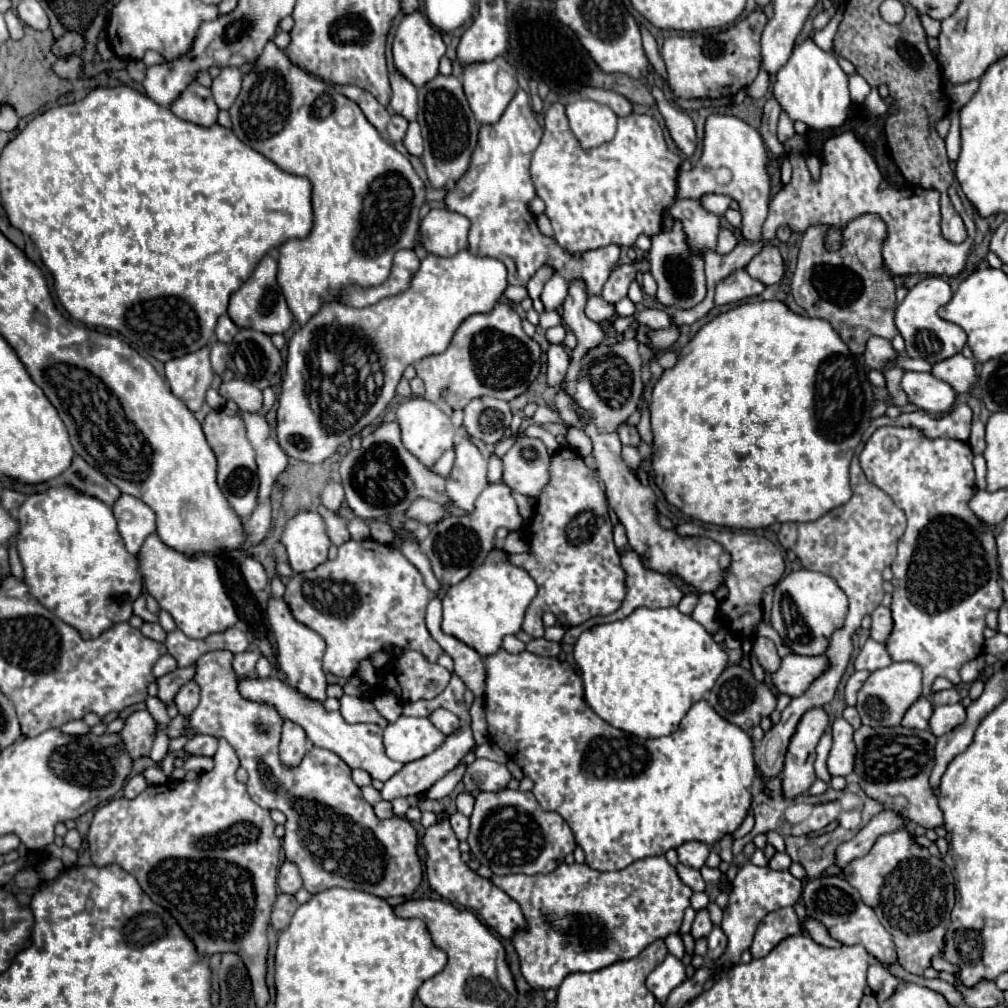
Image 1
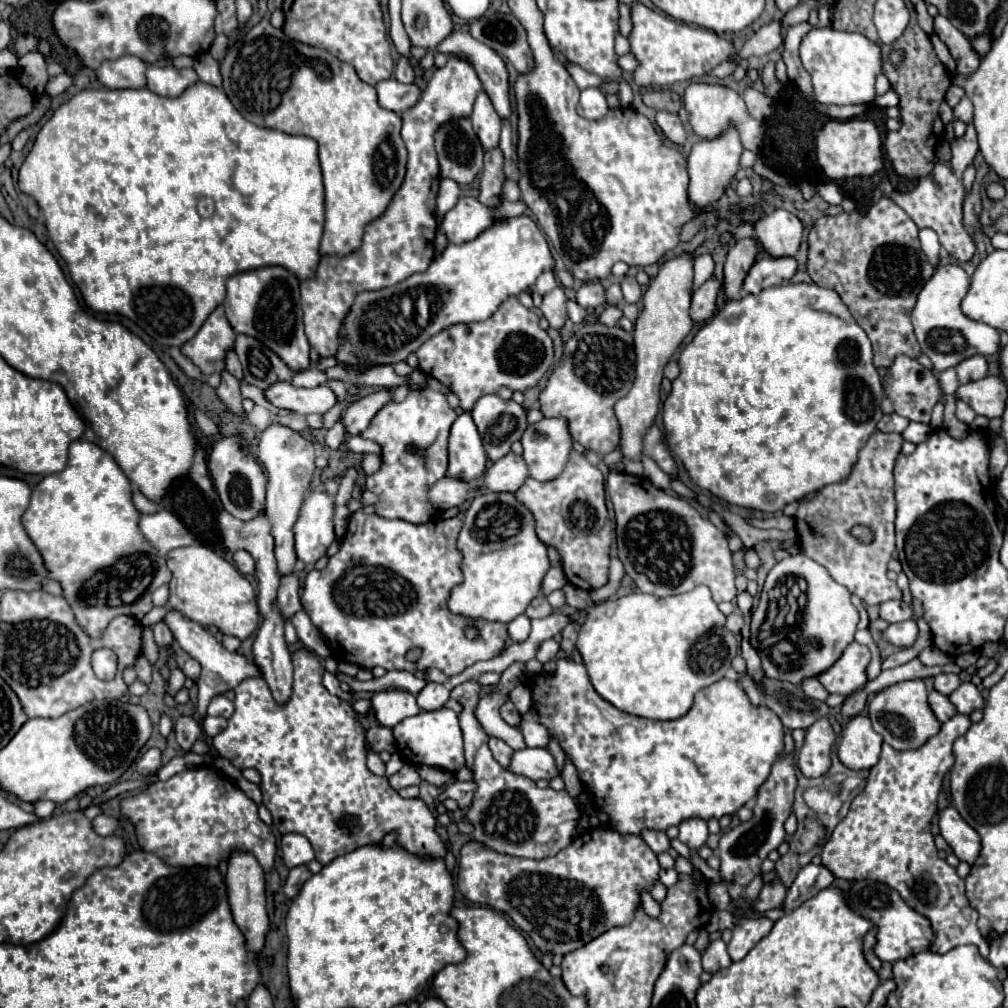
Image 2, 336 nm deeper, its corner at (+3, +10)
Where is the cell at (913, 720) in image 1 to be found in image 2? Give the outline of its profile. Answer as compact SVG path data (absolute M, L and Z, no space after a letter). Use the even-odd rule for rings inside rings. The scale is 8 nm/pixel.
M930 691L928 705L930 705L930 709L934 711L934 715L936 715L936 719L940 723L944 723L944 721L948 721L948 719L952 719L956 715L956 707L948 701L946 695L942 695L938 691Z

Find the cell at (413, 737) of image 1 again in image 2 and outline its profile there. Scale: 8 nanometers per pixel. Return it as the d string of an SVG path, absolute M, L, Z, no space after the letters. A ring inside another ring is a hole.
M436 709L436 711L422 711L414 717L400 721L394 729L396 751L408 765L428 765L438 767L450 773L456 773L464 767L464 745L462 745L462 731L458 725L458 715L452 709Z

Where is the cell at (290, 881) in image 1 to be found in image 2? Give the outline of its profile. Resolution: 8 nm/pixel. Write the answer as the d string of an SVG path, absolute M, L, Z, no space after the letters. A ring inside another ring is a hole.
M288 833L282 837L282 859L288 869L294 869L298 865L306 865L314 859L314 851L310 841L304 835Z

